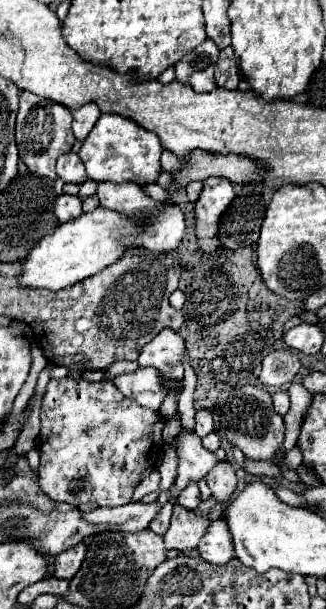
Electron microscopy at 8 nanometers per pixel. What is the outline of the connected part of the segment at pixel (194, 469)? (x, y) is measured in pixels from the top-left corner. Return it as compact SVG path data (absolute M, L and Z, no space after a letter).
M182 428L182 432L178 434L178 440L180 440L180 448L178 448L180 466L178 466L178 478L170 488L172 498L178 498L184 486L192 482L200 482L216 464L220 464L220 460L212 452L204 450L196 434L190 434L188 430Z

